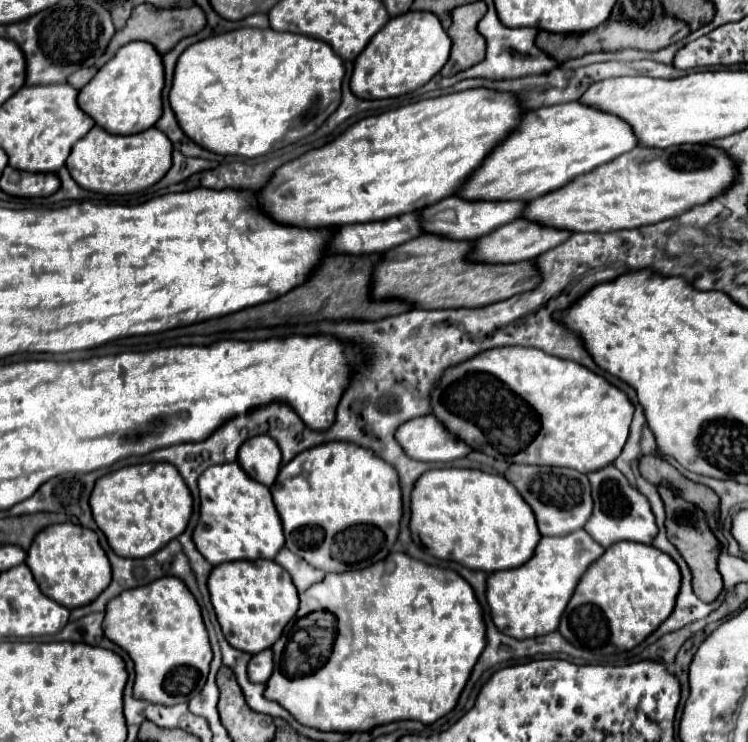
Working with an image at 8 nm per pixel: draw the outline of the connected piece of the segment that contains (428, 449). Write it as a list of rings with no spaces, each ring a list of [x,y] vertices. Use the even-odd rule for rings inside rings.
[[[434,415],[406,421],[396,431],[396,439],[410,457],[420,461],[454,461],[474,451],[460,441],[460,437],[452,435]]]

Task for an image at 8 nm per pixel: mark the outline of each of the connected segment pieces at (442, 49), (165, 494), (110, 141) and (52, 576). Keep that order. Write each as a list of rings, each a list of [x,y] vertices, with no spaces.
[[[408,11],[400,17],[392,17],[356,59],[350,89],[360,99],[388,99],[406,95],[426,85],[444,67],[450,57],[450,47],[452,41],[434,13]]]
[[[140,463],[98,479],[90,507],[96,525],[104,531],[114,553],[122,557],[148,557],[184,533],[192,517],[192,495],[174,465]]]
[[[94,125],[76,145],[66,160],[66,167],[72,179],[94,193],[104,195],[126,195],[148,189],[160,181],[172,165],[172,143],[156,127],[146,129],[138,135],[112,135],[102,127]]]
[[[72,523],[52,525],[40,531],[28,549],[26,565],[32,569],[40,591],[68,609],[84,607],[96,601],[96,597],[108,587],[108,581],[112,581],[110,561],[98,543],[98,535],[92,529]]]

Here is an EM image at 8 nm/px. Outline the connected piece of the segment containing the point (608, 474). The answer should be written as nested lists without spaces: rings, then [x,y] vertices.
[[[608,465],[608,467],[604,467],[604,469],[596,471],[596,473],[590,473],[588,479],[592,483],[594,513],[588,519],[588,523],[584,525],[586,533],[594,541],[604,545],[606,549],[612,547],[618,541],[636,541],[636,543],[652,545],[658,529],[656,529],[654,515],[650,511],[650,503],[636,487],[632,487],[628,483],[624,473],[620,469],[616,469],[614,465]]]

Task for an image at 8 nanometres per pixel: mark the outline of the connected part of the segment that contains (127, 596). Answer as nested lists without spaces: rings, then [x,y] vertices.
[[[160,577],[140,589],[128,589],[106,605],[104,633],[134,661],[134,697],[176,705],[190,701],[208,677],[212,649],[200,605],[180,577]]]

